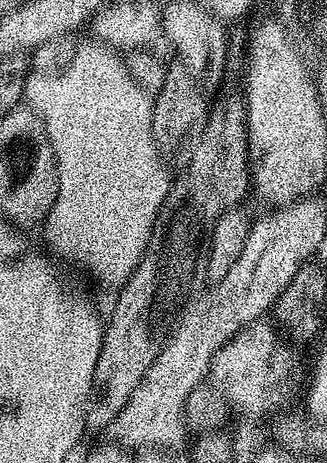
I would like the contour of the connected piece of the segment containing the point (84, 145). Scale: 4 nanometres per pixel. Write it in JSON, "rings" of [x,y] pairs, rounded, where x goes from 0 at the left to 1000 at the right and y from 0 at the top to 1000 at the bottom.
{"rings":[[[306,91],[281,93],[239,93],[229,125],[217,125],[217,143],[205,143],[205,151],[193,151],[180,160],[131,160],[128,156],[92,153],[73,166],[73,222],[131,263],[131,272],[144,281],[144,298],[156,307],[162,330],[174,343],[180,410],[168,428],[168,445],[156,445],[156,454],[131,479],[138,518],[150,525],[153,536],[147,536],[147,542],[165,555],[190,553],[211,570],[239,570],[254,585],[275,587],[303,611],[324,613],[327,620],[346,622],[343,626],[358,626],[367,624],[373,613],[385,613],[394,607],[413,575],[425,575],[425,566],[450,540],[456,516],[468,503],[468,484],[480,477],[486,454],[498,445],[523,404],[523,371],[505,348],[492,343],[492,330],[480,324],[480,309],[468,302],[468,274],[462,272],[468,207],[443,199],[437,186],[425,186],[425,177],[413,177],[413,168],[401,168],[379,127],[349,106]]]}

